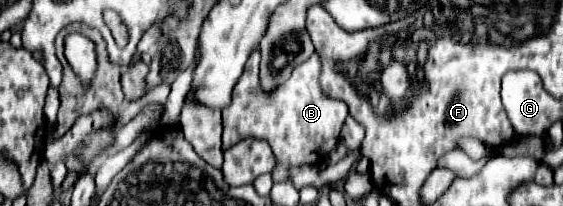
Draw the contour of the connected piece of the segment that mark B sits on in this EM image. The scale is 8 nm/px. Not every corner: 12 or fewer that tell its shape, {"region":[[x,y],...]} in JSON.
{"region":[[259,51],[223,113],[223,149],[267,139],[279,169],[317,165],[339,143],[343,101],[319,91],[313,53],[265,97]]}

